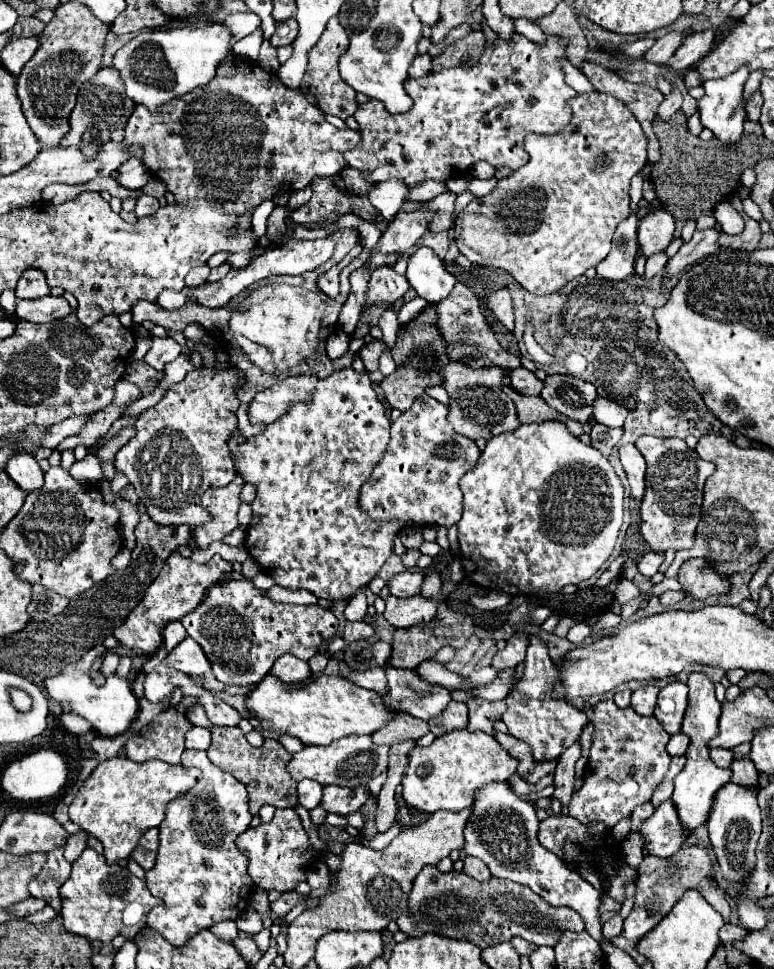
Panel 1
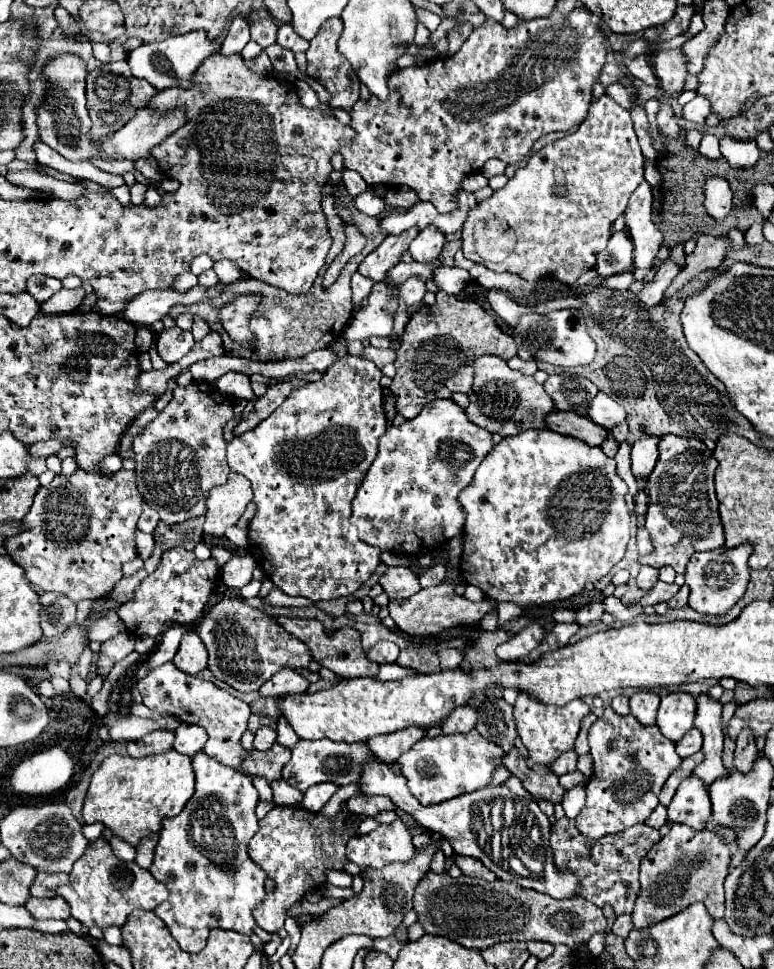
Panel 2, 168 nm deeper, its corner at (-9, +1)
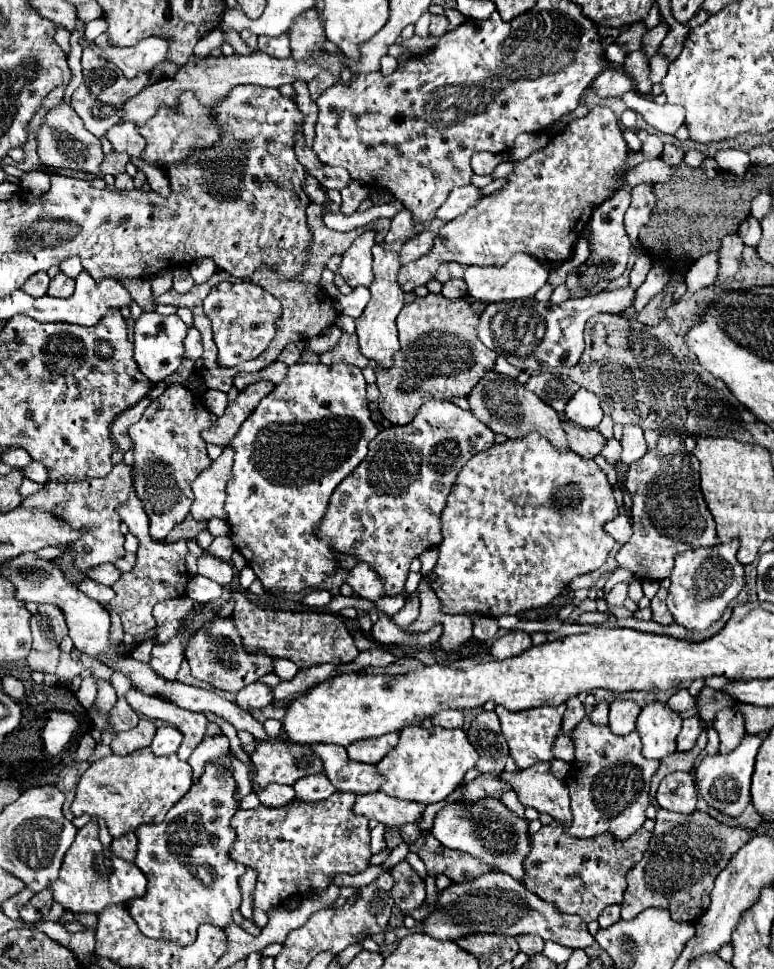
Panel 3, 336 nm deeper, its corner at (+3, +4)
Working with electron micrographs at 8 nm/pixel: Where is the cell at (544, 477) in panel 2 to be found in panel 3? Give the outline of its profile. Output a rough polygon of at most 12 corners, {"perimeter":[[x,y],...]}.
{"perimeter":[[541,434],[461,468],[443,614],[547,606],[599,570],[619,514]]}

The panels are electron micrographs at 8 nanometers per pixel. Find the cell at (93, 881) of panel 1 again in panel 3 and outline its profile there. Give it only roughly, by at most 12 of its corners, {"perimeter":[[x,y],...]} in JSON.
{"perimeter":[[79,828],[49,888],[67,910],[99,914],[143,896],[147,878]]}

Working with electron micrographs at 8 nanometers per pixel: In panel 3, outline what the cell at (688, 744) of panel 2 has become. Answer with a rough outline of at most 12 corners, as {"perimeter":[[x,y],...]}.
{"perimeter":[[699,716],[685,718],[677,750],[691,750],[701,734]]}

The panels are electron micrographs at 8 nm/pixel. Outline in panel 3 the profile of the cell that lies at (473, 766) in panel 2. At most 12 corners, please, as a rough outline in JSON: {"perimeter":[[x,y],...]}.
{"perimeter":[[407,726],[379,792],[445,800],[479,754],[463,730]]}

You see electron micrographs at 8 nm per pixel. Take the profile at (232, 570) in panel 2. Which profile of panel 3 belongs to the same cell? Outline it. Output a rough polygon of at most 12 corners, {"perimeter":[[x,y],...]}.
{"perimeter":[[211,554],[197,560],[197,574],[227,586],[233,568]]}

